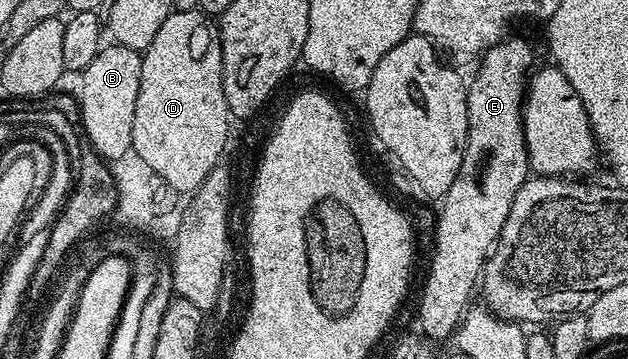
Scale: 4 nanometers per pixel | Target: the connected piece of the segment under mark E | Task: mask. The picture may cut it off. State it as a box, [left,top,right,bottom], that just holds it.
[416,38,535,338]

